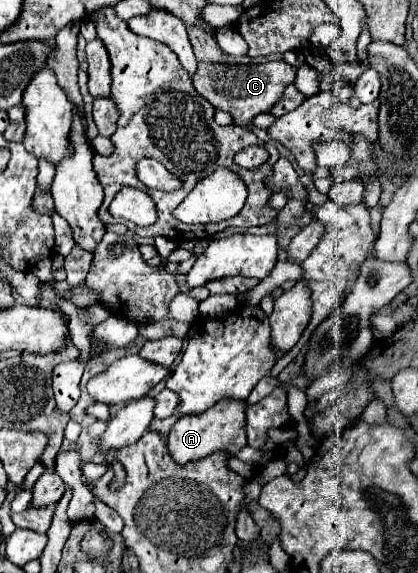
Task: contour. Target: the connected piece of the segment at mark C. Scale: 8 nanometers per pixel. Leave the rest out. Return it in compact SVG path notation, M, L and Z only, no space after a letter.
M283 60L237 66L237 64L213 64L213 62L197 62L197 70L191 76L195 90L209 100L217 110L225 110L233 116L235 124L247 126L249 120L261 112L267 112L271 104L279 102L285 88L293 84L297 68L289 66Z

